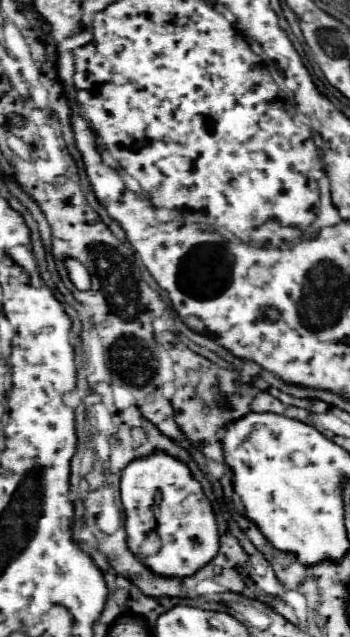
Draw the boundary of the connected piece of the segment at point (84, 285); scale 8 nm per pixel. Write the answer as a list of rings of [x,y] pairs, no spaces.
[[[64,258],[64,266],[68,270],[68,276],[70,276],[72,284],[78,290],[88,290],[90,288],[90,274],[76,258]]]

